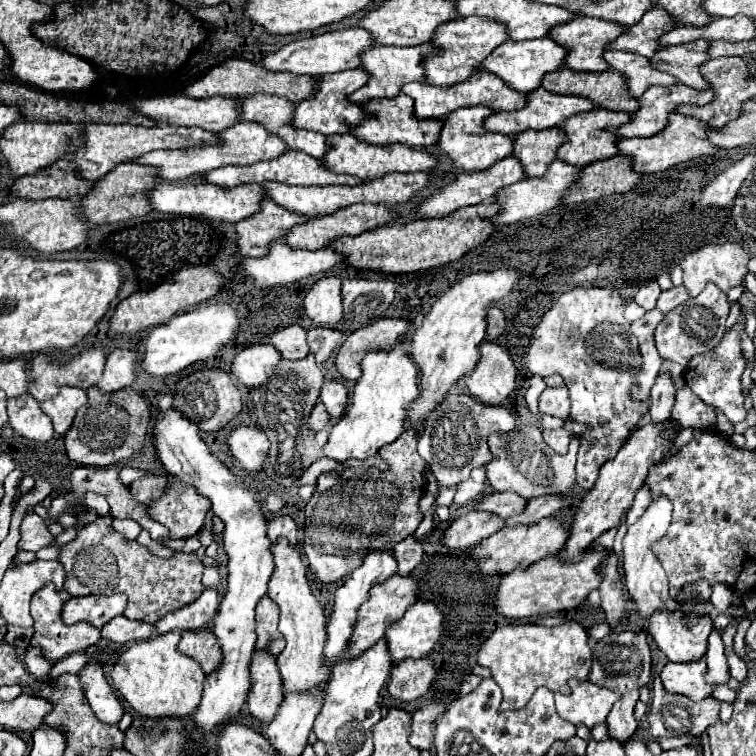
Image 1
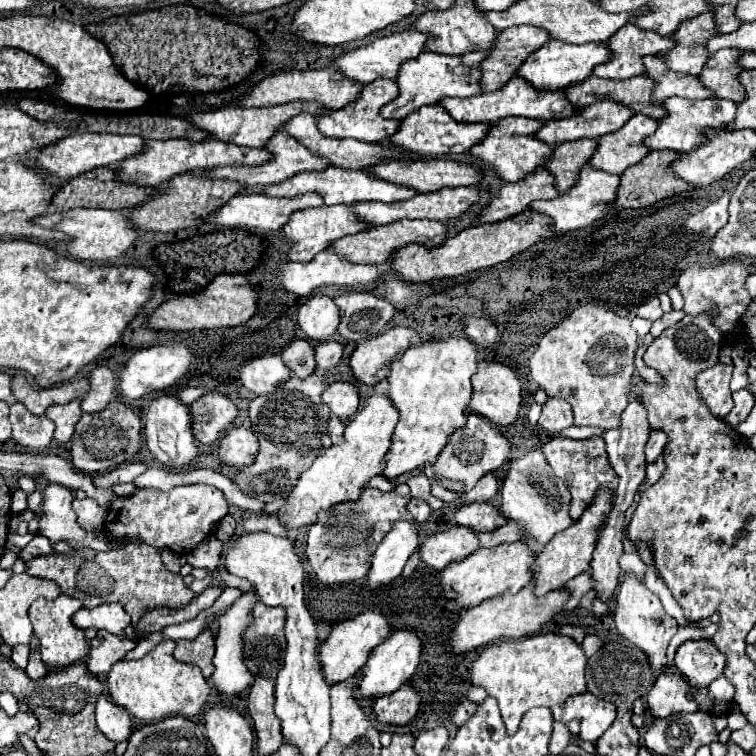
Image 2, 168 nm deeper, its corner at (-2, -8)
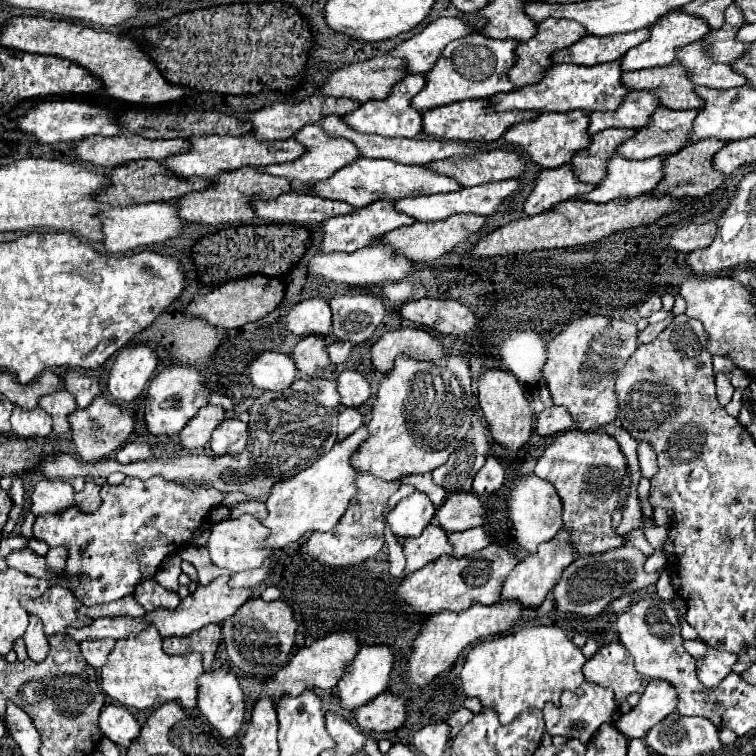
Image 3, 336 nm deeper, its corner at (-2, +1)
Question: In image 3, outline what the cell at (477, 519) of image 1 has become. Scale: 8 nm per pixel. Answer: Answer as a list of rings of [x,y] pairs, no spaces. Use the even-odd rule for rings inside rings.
[[[429,524],[419,538],[403,540],[403,550],[407,556],[405,574],[411,574],[411,572],[423,568],[425,564],[437,560],[439,556],[451,554],[453,546],[449,542],[449,534],[441,526]]]

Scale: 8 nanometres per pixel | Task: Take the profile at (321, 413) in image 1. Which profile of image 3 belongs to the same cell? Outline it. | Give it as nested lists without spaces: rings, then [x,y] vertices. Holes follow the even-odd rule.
[[[341,408],[339,410],[339,440],[343,440],[345,436],[351,436],[351,432],[355,432],[355,428],[359,428],[359,424],[363,422],[363,416],[357,412],[357,408]]]

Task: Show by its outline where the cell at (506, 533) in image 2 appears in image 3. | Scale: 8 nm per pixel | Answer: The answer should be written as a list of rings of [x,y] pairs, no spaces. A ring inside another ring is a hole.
[[[471,528],[463,532],[453,532],[451,534],[451,544],[455,548],[453,556],[467,556],[471,552],[477,552],[491,544],[491,536],[485,532],[485,528]]]

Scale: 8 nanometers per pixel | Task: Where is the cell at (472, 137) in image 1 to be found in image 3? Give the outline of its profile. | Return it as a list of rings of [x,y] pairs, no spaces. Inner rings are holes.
[[[537,112],[533,120],[519,122],[501,136],[505,144],[513,146],[515,150],[521,150],[525,156],[531,158],[533,164],[541,168],[557,168],[561,164],[567,164],[573,156],[573,152],[587,148],[589,134],[587,130],[587,116],[589,112]]]

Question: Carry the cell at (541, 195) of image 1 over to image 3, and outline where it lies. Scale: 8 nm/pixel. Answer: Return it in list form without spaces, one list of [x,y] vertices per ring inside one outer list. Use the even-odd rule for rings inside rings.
[[[613,154],[607,160],[605,178],[589,192],[579,196],[579,200],[605,204],[613,200],[629,200],[641,194],[651,192],[661,180],[661,160],[663,156],[647,158],[647,160],[623,160]]]

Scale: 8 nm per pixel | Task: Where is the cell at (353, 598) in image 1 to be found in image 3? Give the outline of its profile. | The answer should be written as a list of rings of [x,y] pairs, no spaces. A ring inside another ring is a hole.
[[[413,492],[411,496],[403,498],[389,514],[387,514],[387,524],[395,538],[401,542],[405,538],[415,538],[423,532],[423,528],[431,522],[435,516],[435,506],[433,502],[421,494]]]

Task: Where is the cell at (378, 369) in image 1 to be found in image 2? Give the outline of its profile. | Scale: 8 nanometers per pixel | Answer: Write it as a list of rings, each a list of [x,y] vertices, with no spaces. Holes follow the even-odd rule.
[[[373,395],[367,399],[363,411],[347,423],[345,441],[337,447],[327,449],[315,463],[299,477],[293,491],[287,495],[285,503],[279,507],[279,521],[285,529],[309,527],[317,521],[319,511],[327,511],[345,501],[357,501],[367,481],[381,473],[383,457],[391,445],[393,429],[399,421],[399,411],[393,407],[387,395]]]

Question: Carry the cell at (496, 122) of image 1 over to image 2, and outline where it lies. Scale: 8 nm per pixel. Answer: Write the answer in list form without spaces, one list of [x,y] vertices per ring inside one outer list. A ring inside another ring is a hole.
[[[605,99],[579,109],[579,113],[569,119],[547,121],[537,137],[551,147],[563,141],[577,141],[585,137],[599,139],[607,133],[619,131],[631,119],[631,115],[635,113],[629,107]]]

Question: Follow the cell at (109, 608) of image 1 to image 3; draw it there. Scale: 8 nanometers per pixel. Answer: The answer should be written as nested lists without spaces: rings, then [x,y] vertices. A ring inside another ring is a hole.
[[[123,596],[115,602],[109,604],[99,604],[99,606],[81,606],[83,614],[89,618],[101,618],[101,616],[143,616],[145,610],[133,596]]]

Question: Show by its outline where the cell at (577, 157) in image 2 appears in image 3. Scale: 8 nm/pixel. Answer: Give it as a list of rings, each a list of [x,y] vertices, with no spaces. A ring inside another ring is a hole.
[[[607,128],[603,132],[597,132],[591,136],[591,144],[579,152],[573,154],[571,166],[579,180],[589,184],[599,184],[603,178],[603,168],[607,166],[607,158],[615,152],[615,148],[633,136],[633,130],[623,128]]]

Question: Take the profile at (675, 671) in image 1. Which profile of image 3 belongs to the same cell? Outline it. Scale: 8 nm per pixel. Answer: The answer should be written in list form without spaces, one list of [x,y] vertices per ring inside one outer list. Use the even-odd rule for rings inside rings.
[[[649,680],[639,704],[617,720],[619,732],[627,738],[645,738],[655,722],[663,720],[667,714],[675,712],[679,704],[679,692],[667,680]]]

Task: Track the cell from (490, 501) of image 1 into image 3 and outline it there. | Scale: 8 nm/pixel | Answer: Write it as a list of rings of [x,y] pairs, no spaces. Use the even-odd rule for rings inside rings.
[[[451,492],[445,504],[437,510],[435,520],[447,532],[463,532],[485,524],[487,510],[473,492]]]

